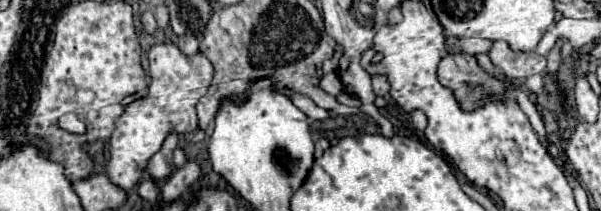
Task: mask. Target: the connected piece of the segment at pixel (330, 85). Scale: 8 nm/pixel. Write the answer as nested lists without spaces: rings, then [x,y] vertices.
[[[329,73],[329,75],[323,75],[319,79],[319,89],[323,89],[325,93],[329,95],[339,95],[343,89],[341,89],[341,81],[335,73]]]

